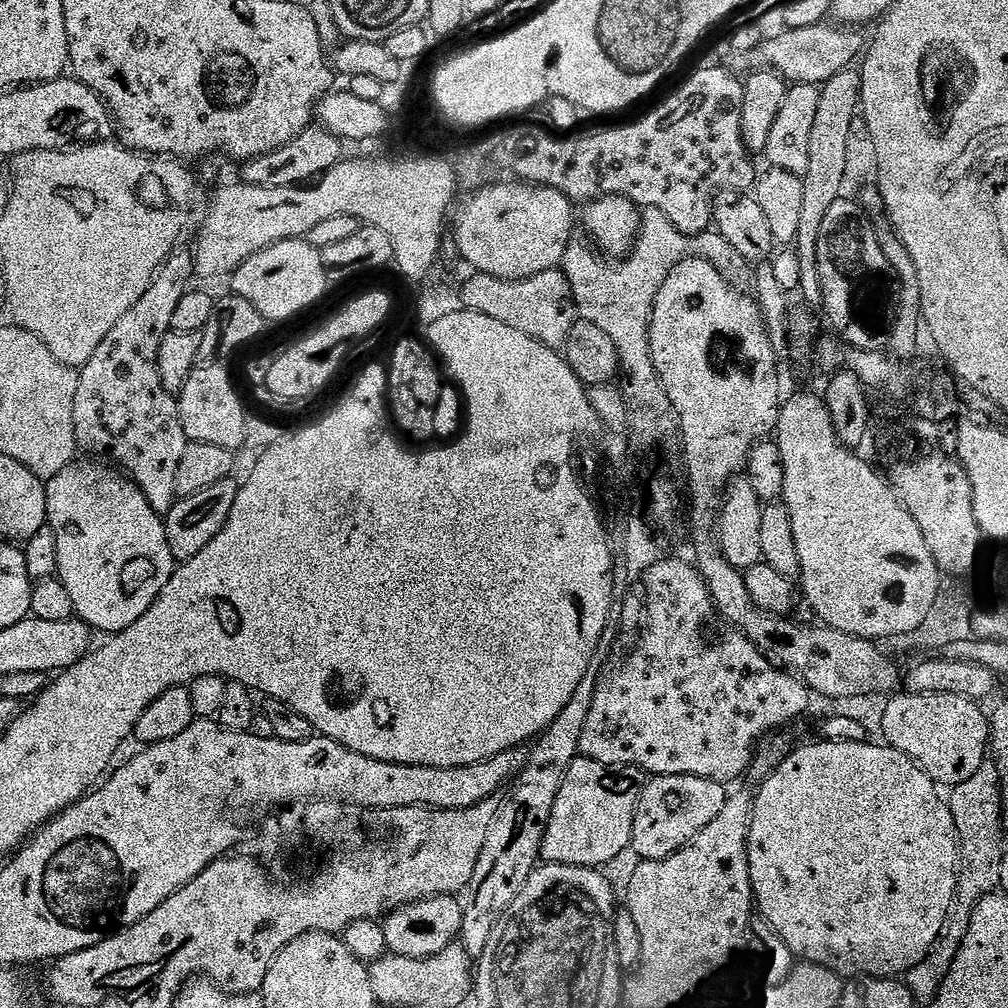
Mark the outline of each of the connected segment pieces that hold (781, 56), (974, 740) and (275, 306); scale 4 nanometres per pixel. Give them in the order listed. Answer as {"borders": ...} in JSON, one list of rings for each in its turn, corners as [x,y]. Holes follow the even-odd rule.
{"borders":[[[[832,22],[789,28],[778,34],[778,38],[770,38],[770,42],[762,42],[750,53],[750,60],[756,63],[760,70],[771,70],[784,77],[789,85],[814,84],[823,86],[834,78],[834,74],[842,74],[853,67],[852,64],[861,59],[866,48],[866,36],[859,27],[837,26]],[[833,24],[833,25],[832,25]],[[836,27],[836,28],[835,28]]],[[[945,692],[925,696],[900,695],[893,695],[889,699],[893,700],[885,706],[884,713],[880,716],[880,728],[884,731],[883,743],[909,756],[937,786],[955,786],[966,782],[966,778],[974,778],[990,752],[990,720],[986,712],[980,709],[983,707],[975,700]]],[[[307,239],[283,240],[277,244],[271,244],[268,248],[263,248],[258,254],[254,254],[242,266],[238,266],[230,277],[232,283],[231,291],[235,295],[246,298],[258,314],[264,316],[265,321],[288,320],[291,316],[296,316],[299,312],[307,310],[311,304],[316,304],[324,296],[324,291],[330,287],[328,273],[324,266],[324,257],[321,249],[309,244]]]]}

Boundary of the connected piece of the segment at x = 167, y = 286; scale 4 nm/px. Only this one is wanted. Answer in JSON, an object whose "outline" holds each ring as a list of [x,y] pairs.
{"outline":[[[177,246],[170,253],[146,294],[102,338],[94,358],[79,369],[78,390],[74,394],[77,449],[115,465],[146,494],[146,502],[153,510],[161,514],[169,512],[177,502],[178,462],[182,462],[182,454],[186,454],[190,443],[180,421],[177,397],[162,386],[156,365],[162,338],[172,331],[174,310],[193,287],[192,275],[198,272],[197,257],[195,260],[191,250],[184,247]]]}

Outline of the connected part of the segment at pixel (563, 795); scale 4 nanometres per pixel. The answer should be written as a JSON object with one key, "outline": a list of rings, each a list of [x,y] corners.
{"outline":[[[577,756],[566,770],[566,782],[558,790],[550,822],[540,847],[541,861],[569,864],[583,868],[603,869],[603,864],[616,860],[632,847],[634,810],[646,783],[646,773],[640,768],[603,764]]]}

